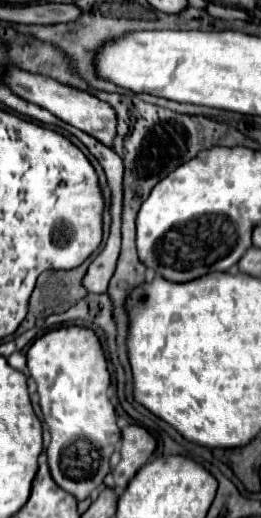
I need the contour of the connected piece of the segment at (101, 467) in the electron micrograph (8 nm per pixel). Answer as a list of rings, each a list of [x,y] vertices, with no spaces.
[[[69,326],[37,338],[26,357],[29,376],[37,382],[39,406],[51,432],[51,444],[45,450],[51,476],[77,500],[85,500],[95,488],[103,486],[109,458],[121,438],[115,408],[107,398],[111,376],[101,344],[91,330]]]

